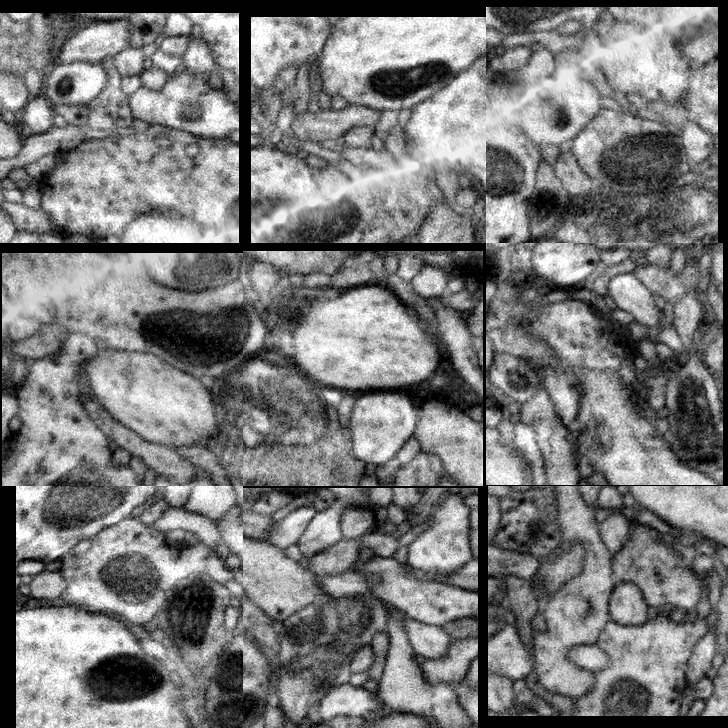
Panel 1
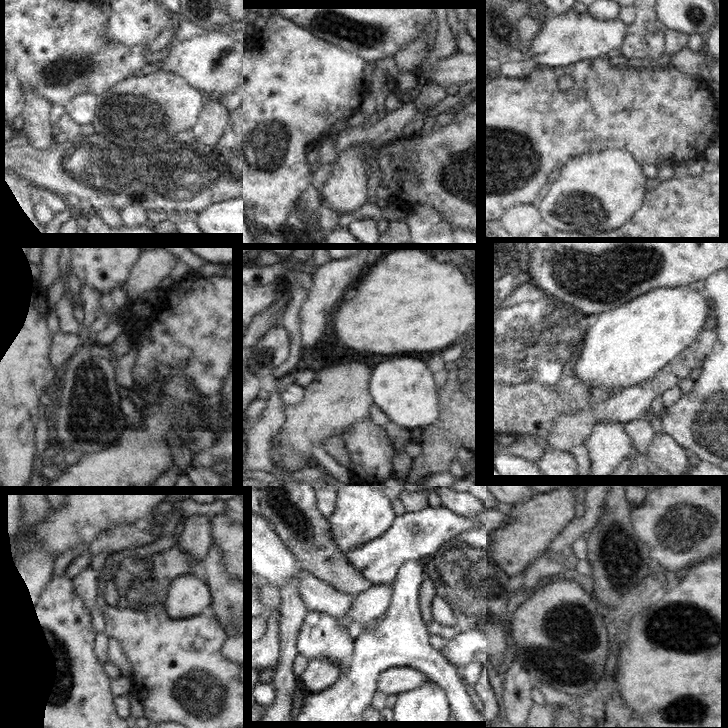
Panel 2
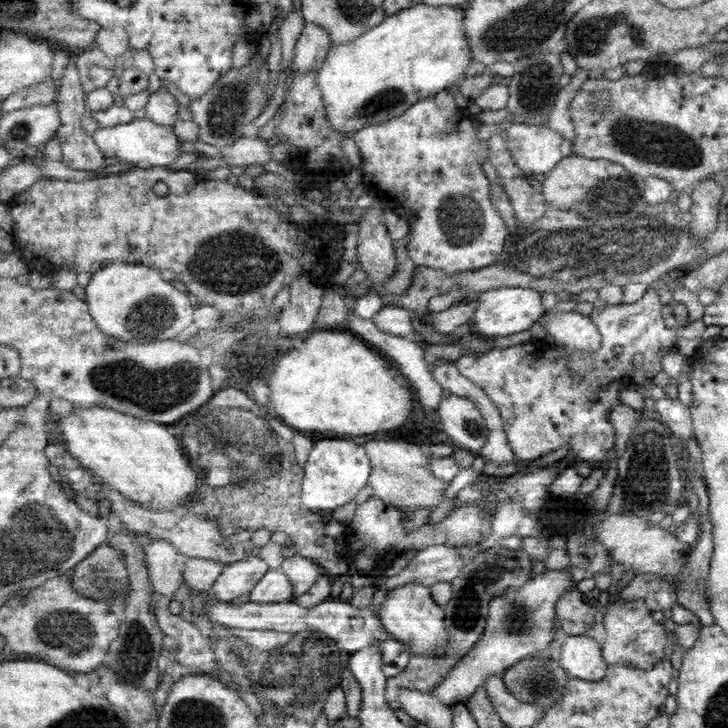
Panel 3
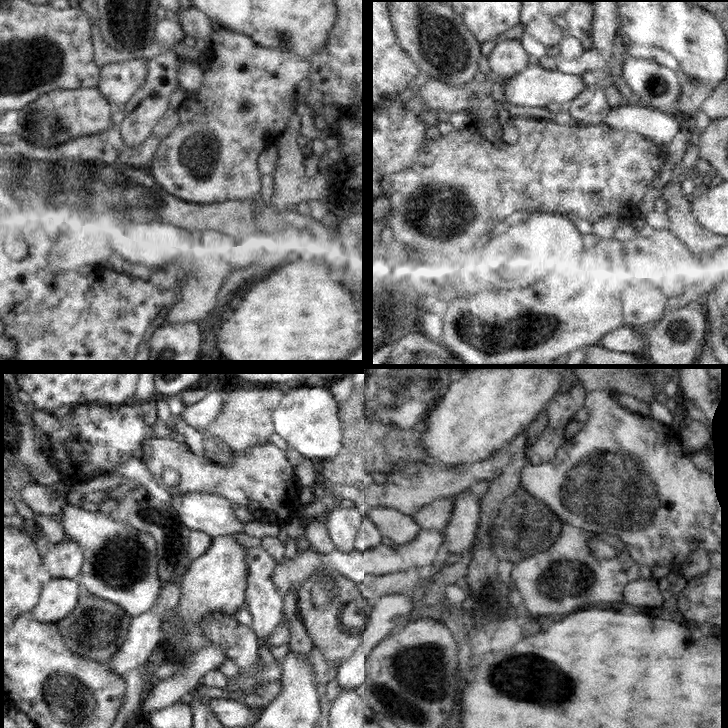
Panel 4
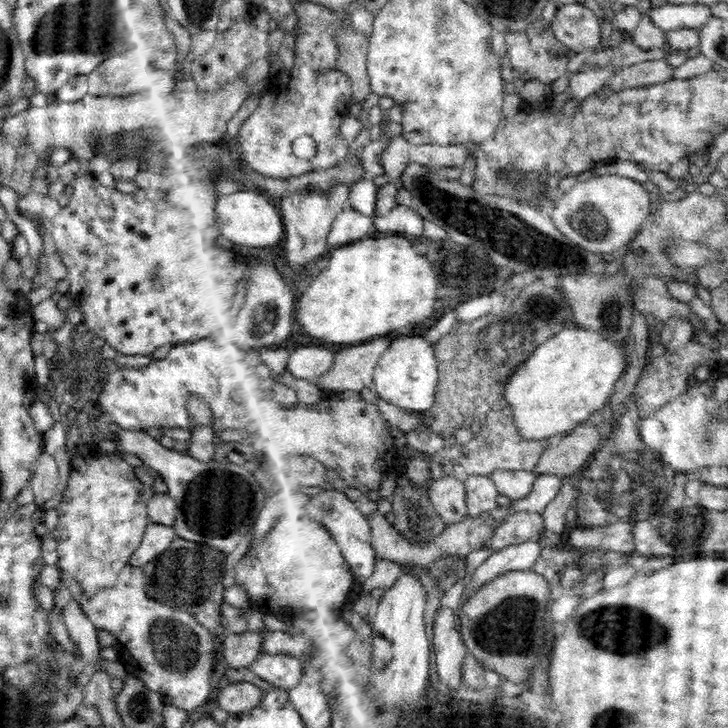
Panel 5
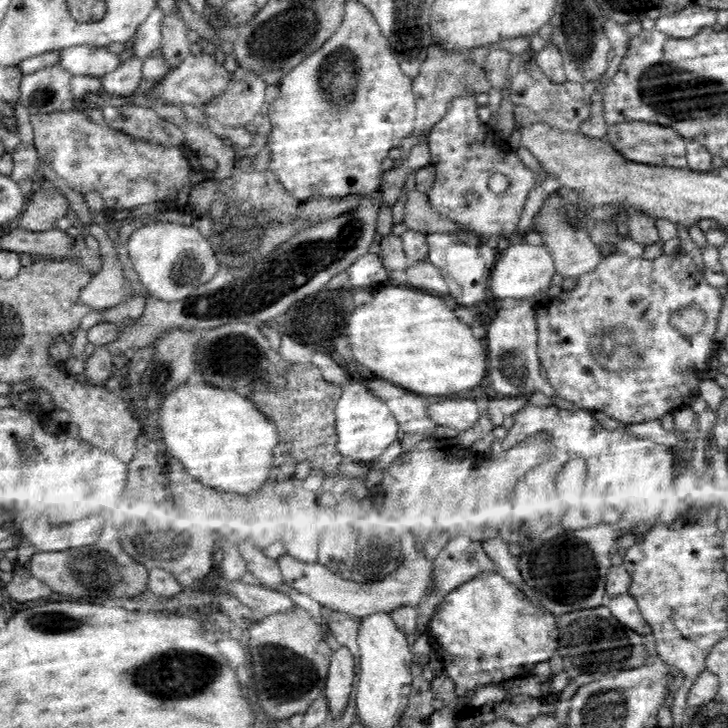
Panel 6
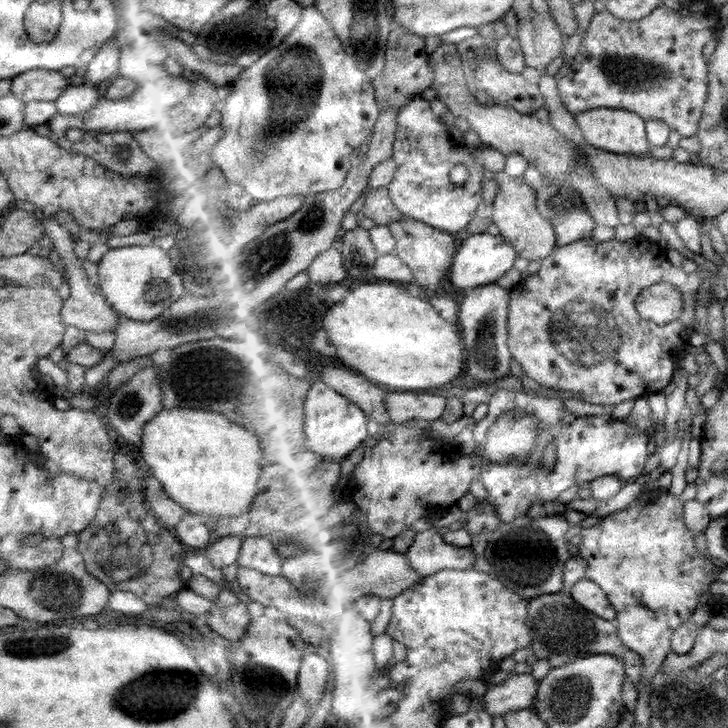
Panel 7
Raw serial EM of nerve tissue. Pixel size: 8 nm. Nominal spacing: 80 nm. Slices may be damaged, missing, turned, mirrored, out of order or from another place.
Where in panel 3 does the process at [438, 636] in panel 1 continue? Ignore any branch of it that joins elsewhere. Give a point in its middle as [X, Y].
[436, 715]

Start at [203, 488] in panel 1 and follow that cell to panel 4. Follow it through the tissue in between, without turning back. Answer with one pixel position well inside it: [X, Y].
[459, 536]

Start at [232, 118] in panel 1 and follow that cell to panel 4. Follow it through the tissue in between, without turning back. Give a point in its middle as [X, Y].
[535, 86]

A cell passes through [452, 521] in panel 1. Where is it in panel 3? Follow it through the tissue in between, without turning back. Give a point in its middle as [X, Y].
[409, 614]

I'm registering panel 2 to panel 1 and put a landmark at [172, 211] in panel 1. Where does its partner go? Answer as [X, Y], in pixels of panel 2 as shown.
[590, 142]

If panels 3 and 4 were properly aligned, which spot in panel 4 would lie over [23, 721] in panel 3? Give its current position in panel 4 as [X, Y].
[603, 672]

